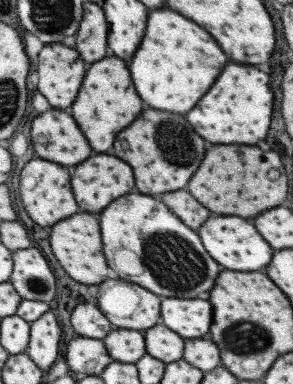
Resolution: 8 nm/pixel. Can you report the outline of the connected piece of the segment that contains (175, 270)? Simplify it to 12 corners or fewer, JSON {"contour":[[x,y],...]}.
{"contour":[[151,196],[99,214],[109,272],[160,298],[207,292],[219,266]]}

